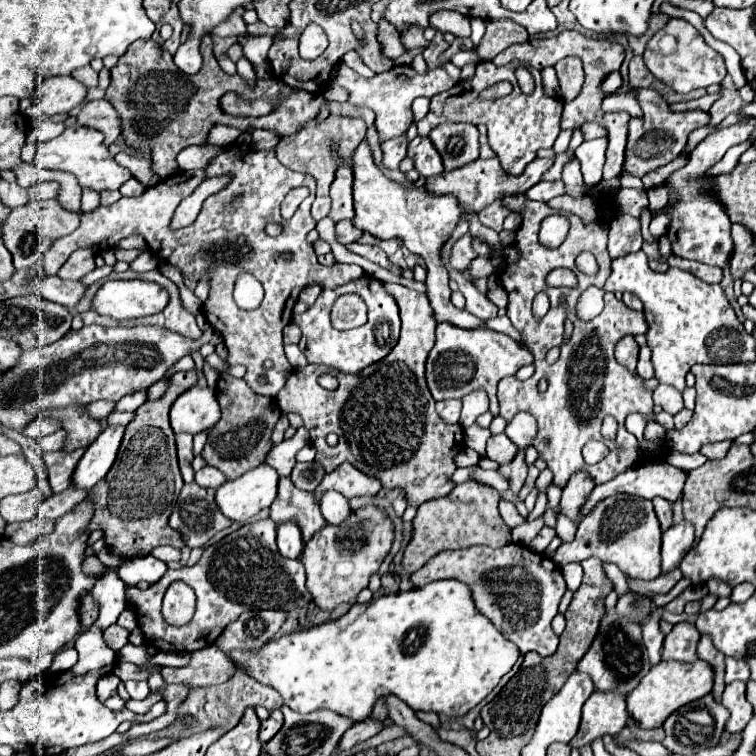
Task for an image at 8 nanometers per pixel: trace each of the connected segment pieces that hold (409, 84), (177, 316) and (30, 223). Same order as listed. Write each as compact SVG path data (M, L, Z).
M343 62L337 64L335 74L333 74L333 82L337 82L339 86L349 90L349 102L351 104L367 106L375 112L375 128L381 136L381 142L385 142L393 136L399 136L401 132L407 132L407 128L413 122L411 104L417 96L421 96L421 94L433 94L435 96L437 92L445 92L457 84L443 68L435 68L435 70L429 70L425 76L417 76L417 72L413 72L411 66L395 66L389 72L375 74L373 78L363 78L359 74L355 74Z
M163 276L163 280L155 278L155 280L148 281L161 284L161 286L169 292L169 296L171 296L167 308L163 310L165 317L164 327L173 330L173 332L177 332L177 334L181 334L181 336L185 336L185 338L197 340L197 338L201 336L201 330L199 330L199 326L197 326L197 322L195 322L195 316L185 310L183 302L181 302L181 298L179 298L179 288L165 276Z
M37 200L37 202L25 204L25 206L13 208L9 218L1 226L1 236L3 236L5 248L13 256L15 268L29 270L35 264L39 264L43 252L49 248L49 244L53 244L53 240L57 236L65 236L65 234L73 232L73 228L77 228L77 224L79 224L79 214L63 210L57 200Z

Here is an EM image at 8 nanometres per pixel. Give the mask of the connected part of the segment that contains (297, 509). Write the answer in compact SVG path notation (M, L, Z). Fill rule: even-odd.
M279 478L279 494L277 502L271 504L271 520L275 524L285 520L297 522L303 532L303 542L307 542L327 524L321 516L321 510L317 508L313 492L299 490L291 478Z

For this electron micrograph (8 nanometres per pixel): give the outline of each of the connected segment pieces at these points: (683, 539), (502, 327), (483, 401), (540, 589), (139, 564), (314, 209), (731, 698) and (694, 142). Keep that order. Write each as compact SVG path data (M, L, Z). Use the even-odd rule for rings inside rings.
M685 520L675 524L675 526L671 526L663 534L663 546L661 546L663 574L667 574L675 566L679 566L679 562L683 560L685 550L693 544L693 538L695 538L695 528L693 528L691 522L685 522Z
M507 315L501 317L497 316L493 319L489 319L485 321L484 327L505 333L508 336L510 336L512 339L514 339L516 342L521 341L520 333L513 327Z
M473 390L471 394L467 394L467 396L463 398L463 410L461 410L461 420L459 420L459 424L461 424L463 428L469 428L471 424L475 424L477 416L481 416L483 412L487 412L487 408L489 408L489 400L487 400L485 392Z
M507 544L501 548L469 546L457 552L441 552L411 576L415 588L435 580L457 578L471 586L475 606L485 614L501 634L517 644L521 654L537 652L551 656L557 650L559 638L551 630L551 620L557 616L559 602L565 594L565 580L561 568L547 556L531 552L521 544Z
M153 556L133 558L133 560L129 560L129 564L115 568L115 574L125 582L125 586L137 586L137 582L141 582L141 580L155 584L165 572L167 572L165 562L161 562Z
M329 114L325 120L311 118L297 132L279 138L277 148L275 148L275 154L277 154L279 162L285 164L287 168L295 170L295 172L311 174L317 180L317 198L311 206L311 216L313 216L315 222L325 218L329 214L329 208L331 208L329 186L335 180L335 170L337 170L337 160L331 158L331 150L329 150L331 142L339 144L339 160L345 162L347 166L351 166L351 156L353 156L357 144L365 138L365 132L367 132L367 124L361 118L347 118L347 116Z
M731 682L725 686L721 704L729 710L729 720L725 724L727 732L741 732L753 716L753 708L745 698L745 682Z
M705 126L691 132L687 141L687 154L690 154L690 152L711 132L713 131L705 131Z

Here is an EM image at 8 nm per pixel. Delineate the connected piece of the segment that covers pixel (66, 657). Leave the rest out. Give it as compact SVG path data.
M65 648L61 650L59 654L55 654L55 660L53 660L53 666L51 670L53 672L63 672L63 670L69 670L75 666L78 657L75 656L75 648Z

